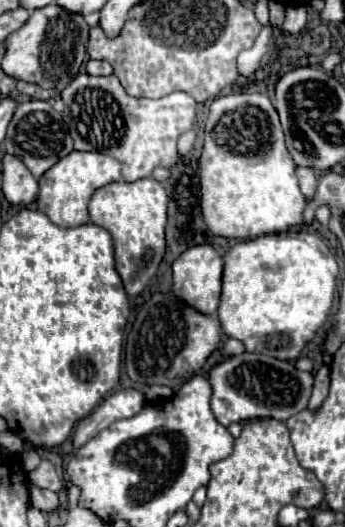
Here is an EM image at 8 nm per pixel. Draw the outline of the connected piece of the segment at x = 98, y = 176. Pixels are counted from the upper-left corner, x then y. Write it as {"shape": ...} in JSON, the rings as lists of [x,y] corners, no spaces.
{"shape":[[[71,151],[67,157],[59,159],[49,171],[45,171],[45,175],[39,177],[37,209],[59,227],[85,225],[89,221],[87,205],[93,191],[113,181],[121,181],[121,163],[117,163],[117,159],[103,153]]]}

